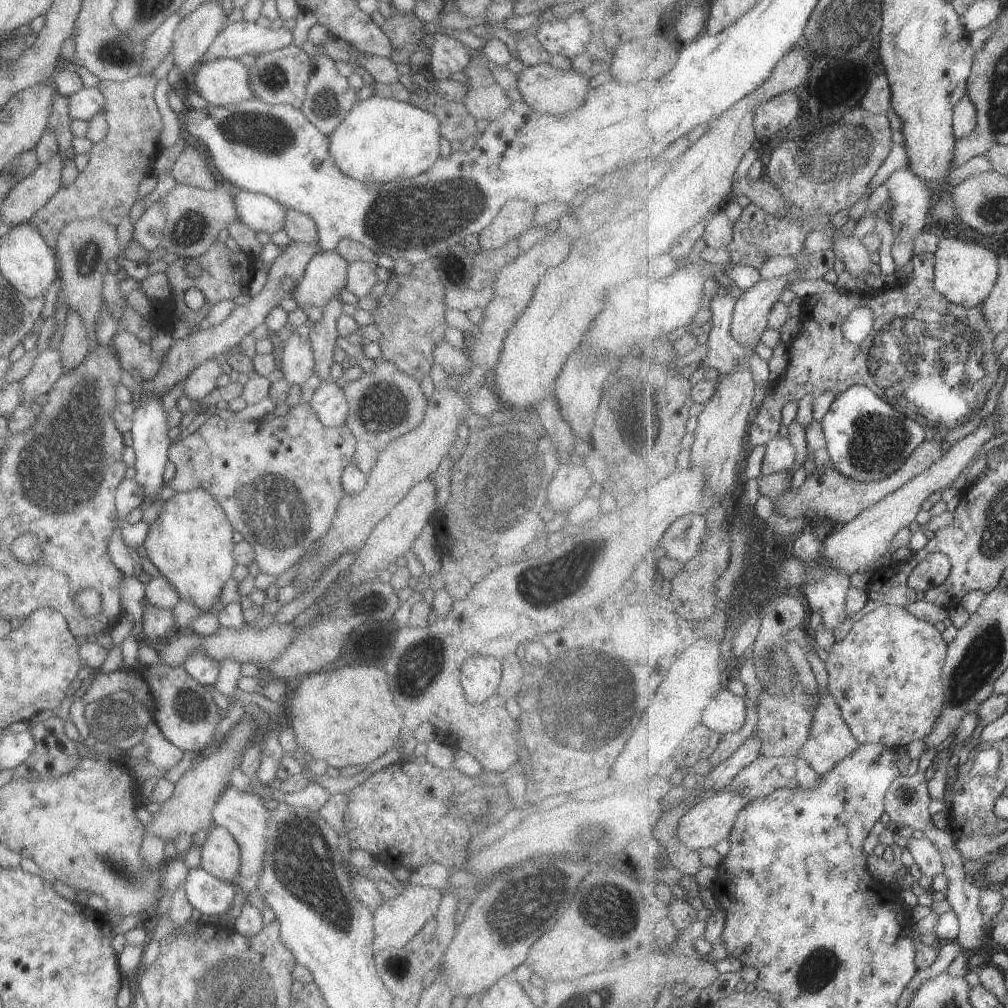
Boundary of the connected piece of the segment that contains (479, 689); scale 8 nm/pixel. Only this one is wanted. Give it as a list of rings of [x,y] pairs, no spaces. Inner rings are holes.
[[[473,656],[461,666],[459,686],[467,702],[481,704],[499,684],[499,662],[491,656]]]

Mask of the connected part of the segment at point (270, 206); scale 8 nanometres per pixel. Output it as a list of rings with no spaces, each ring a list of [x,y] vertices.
[[[241,189],[233,191],[233,206],[235,207],[236,218],[254,233],[257,231],[266,232],[268,235],[279,230],[283,226],[284,208],[261,193],[251,193]]]

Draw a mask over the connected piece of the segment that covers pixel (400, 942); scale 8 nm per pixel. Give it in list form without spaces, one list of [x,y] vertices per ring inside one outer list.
[[[404,884],[404,888],[391,900],[385,900],[373,911],[373,950],[377,952],[383,948],[403,949],[404,944],[421,930],[425,922],[434,918],[441,897],[438,889]]]

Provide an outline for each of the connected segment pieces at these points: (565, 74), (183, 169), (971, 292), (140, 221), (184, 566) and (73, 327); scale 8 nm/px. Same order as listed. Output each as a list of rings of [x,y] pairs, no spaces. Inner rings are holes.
[[[537,63],[523,67],[516,73],[516,89],[521,95],[522,101],[529,105],[533,112],[548,115],[564,115],[566,112],[580,106],[585,98],[589,86],[587,78],[568,69],[556,69],[549,63]]]
[[[190,141],[177,155],[168,174],[176,183],[211,190],[214,187],[214,181],[208,165],[206,148],[197,142]]]
[[[945,237],[940,240],[935,255],[934,288],[937,292],[952,303],[968,309],[983,306],[992,295],[997,279],[1000,278],[1000,256],[983,246]]]
[[[157,200],[149,208],[145,208],[144,213],[132,224],[131,240],[135,240],[146,251],[153,250],[161,238],[164,222],[164,214]]]
[[[175,491],[164,501],[159,516],[149,525],[142,544],[146,557],[154,564],[159,576],[166,578],[175,589],[178,597],[200,611],[209,611],[236,565],[232,557],[233,532],[222,508],[207,491]]]
[[[68,310],[63,323],[65,326],[58,348],[62,374],[78,367],[88,354],[88,340],[80,316]]]

